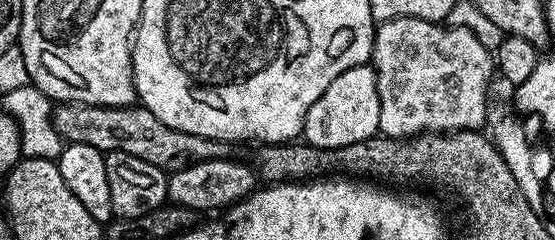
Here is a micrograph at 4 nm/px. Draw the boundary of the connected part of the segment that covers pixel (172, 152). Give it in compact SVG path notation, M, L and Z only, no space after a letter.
M61 105L53 112L53 124L62 140L69 143L91 145L104 151L122 151L131 153L131 157L139 157L155 165L155 169L172 173L179 169L187 169L196 163L212 159L227 159L234 154L232 142L223 139L208 139L195 133L183 133L179 129L171 129L171 125L163 125L155 113L146 107L86 107L84 105Z

